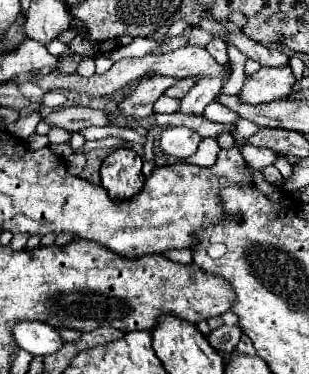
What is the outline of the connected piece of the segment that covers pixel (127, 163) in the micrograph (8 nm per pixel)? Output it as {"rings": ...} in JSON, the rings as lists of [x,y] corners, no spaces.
{"rings":[[[120,147],[102,161],[100,177],[102,187],[112,199],[130,199],[144,185],[142,159],[136,151]]]}

